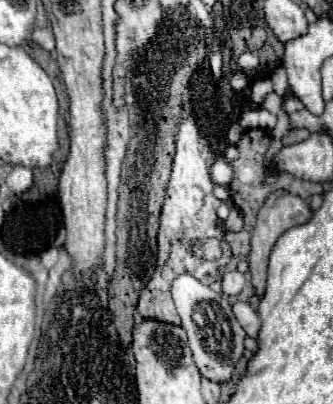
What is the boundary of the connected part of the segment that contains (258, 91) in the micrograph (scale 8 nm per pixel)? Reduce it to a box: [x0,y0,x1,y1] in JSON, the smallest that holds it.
[250,79,272,103]

